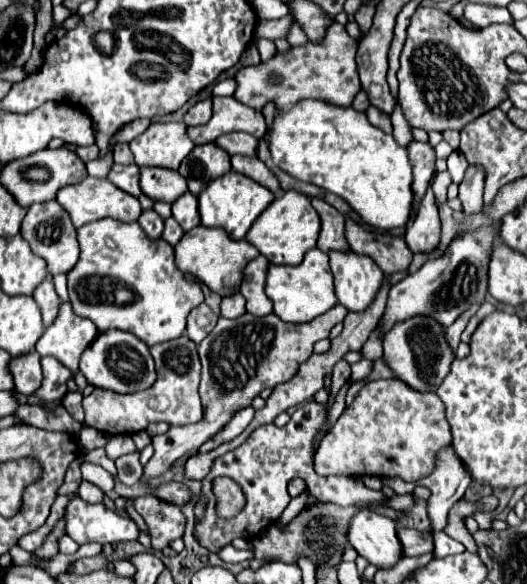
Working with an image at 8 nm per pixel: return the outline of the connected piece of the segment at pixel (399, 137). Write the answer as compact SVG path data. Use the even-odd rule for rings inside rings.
M396 104L396 112L392 114L392 126L394 126L394 132L392 132L392 136L394 136L394 140L400 144L400 146L408 146L414 138L412 138L412 128L408 128L408 122L404 120L404 116L400 116L400 106Z

